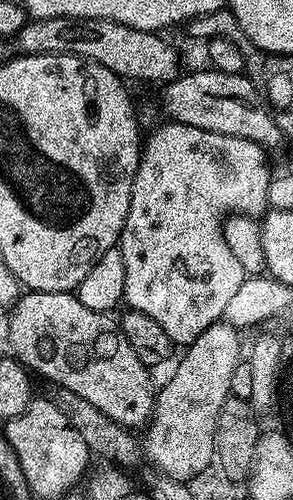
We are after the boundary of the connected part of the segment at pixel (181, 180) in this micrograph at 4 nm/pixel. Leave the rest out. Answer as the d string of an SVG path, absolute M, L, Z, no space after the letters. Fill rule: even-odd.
M164 122L143 144L130 209L120 234L118 250L126 265L123 302L131 310L154 317L174 345L187 345L227 316L230 300L246 276L238 257L226 246L224 221L229 213L263 216L269 210L268 190L274 171L268 168L269 152L254 141L194 129L194 125Z

